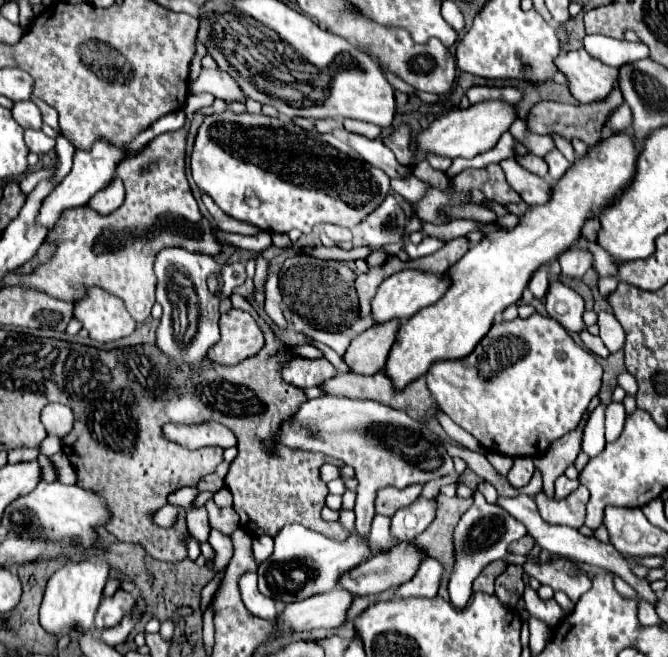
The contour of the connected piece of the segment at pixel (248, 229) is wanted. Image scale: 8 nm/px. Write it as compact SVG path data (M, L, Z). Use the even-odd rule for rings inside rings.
M203 194L203 204L205 204L205 208L209 210L209 214L213 216L213 220L215 220L215 224L217 224L219 230L247 236L256 235L261 231L256 226L246 222L239 222L239 220L235 220L234 218L231 218L231 216L223 214L207 194Z

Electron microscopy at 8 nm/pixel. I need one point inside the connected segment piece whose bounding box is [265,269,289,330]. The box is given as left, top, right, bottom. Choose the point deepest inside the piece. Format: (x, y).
(273, 298)

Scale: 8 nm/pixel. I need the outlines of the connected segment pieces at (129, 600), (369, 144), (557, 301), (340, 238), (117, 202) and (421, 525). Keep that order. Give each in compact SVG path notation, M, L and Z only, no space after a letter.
M117 590L111 598L103 598L101 606L95 614L95 628L103 630L103 628L113 628L117 626L127 614L131 614L137 606L137 600L123 590Z
M349 134L349 144L361 156L365 156L367 162L381 168L389 178L407 178L407 176L411 176L411 168L399 164L395 154L391 154L391 150L387 150L387 146L381 140L369 140L369 138L359 136L359 134Z
M557 259L550 262L552 279L545 296L546 310L551 318L561 322L569 332L585 330L583 298L559 281L561 267Z
M323 224L325 234L333 240L333 242L349 242L353 238L351 230L343 228L343 226L335 226L335 224Z
M115 178L111 186L107 186L103 192L97 192L87 204L89 204L89 208L93 208L95 212L107 216L107 214L115 212L115 210L123 204L123 198L125 198L123 182L121 182L121 178Z
M415 500L411 506L401 508L391 518L391 532L399 540L413 540L415 534L423 532L435 514L435 500Z

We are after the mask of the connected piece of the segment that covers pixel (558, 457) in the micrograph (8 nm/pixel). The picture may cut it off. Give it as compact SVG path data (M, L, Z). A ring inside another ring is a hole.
M579 426L575 432L569 432L563 436L563 440L555 440L551 448L535 458L535 466L543 474L543 492L545 496L555 496L555 480L565 472L569 464L577 458L577 452L581 450L581 436L583 436L583 426Z

